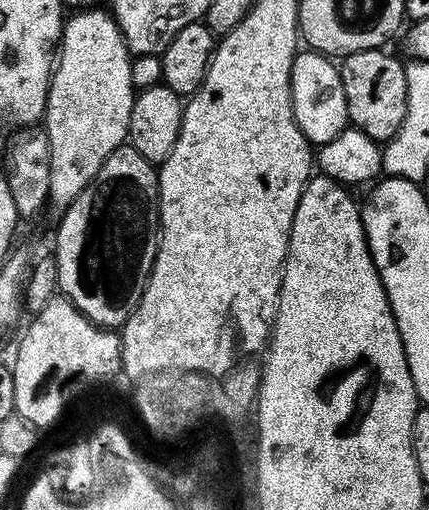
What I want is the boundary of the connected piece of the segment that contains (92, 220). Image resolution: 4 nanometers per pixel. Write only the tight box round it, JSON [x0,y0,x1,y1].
[55,143,159,331]

